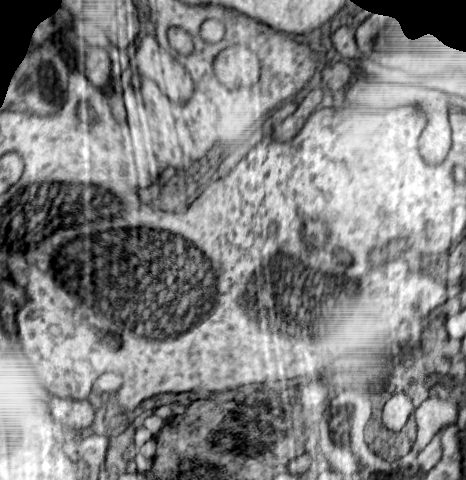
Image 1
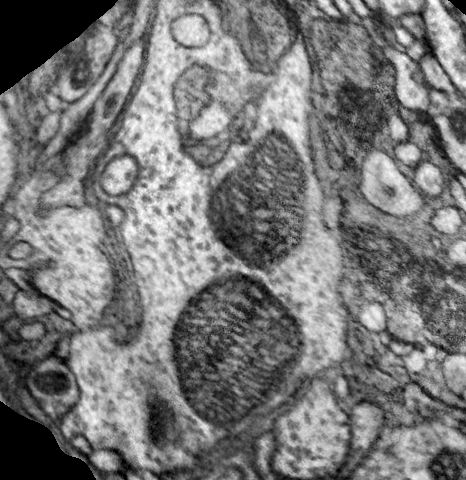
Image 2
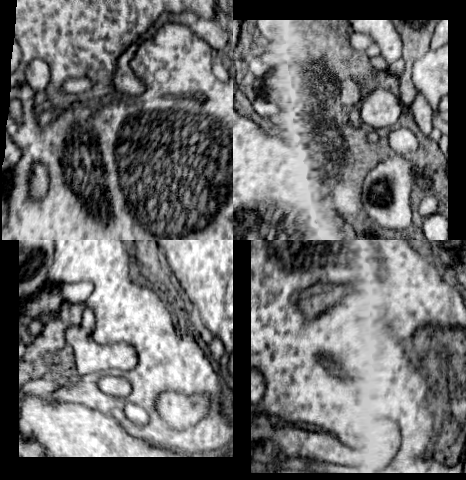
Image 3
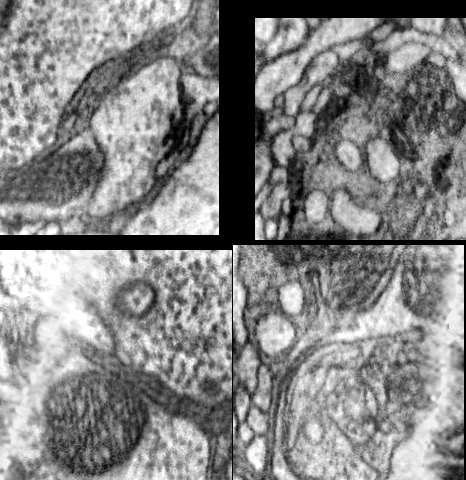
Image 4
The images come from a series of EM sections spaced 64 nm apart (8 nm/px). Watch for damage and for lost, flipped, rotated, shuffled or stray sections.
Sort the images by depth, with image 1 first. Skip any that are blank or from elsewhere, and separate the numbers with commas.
1, 3, 2, 4

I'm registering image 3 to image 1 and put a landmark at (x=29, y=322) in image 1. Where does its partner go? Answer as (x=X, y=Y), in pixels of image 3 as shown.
(x=139, y=67)

